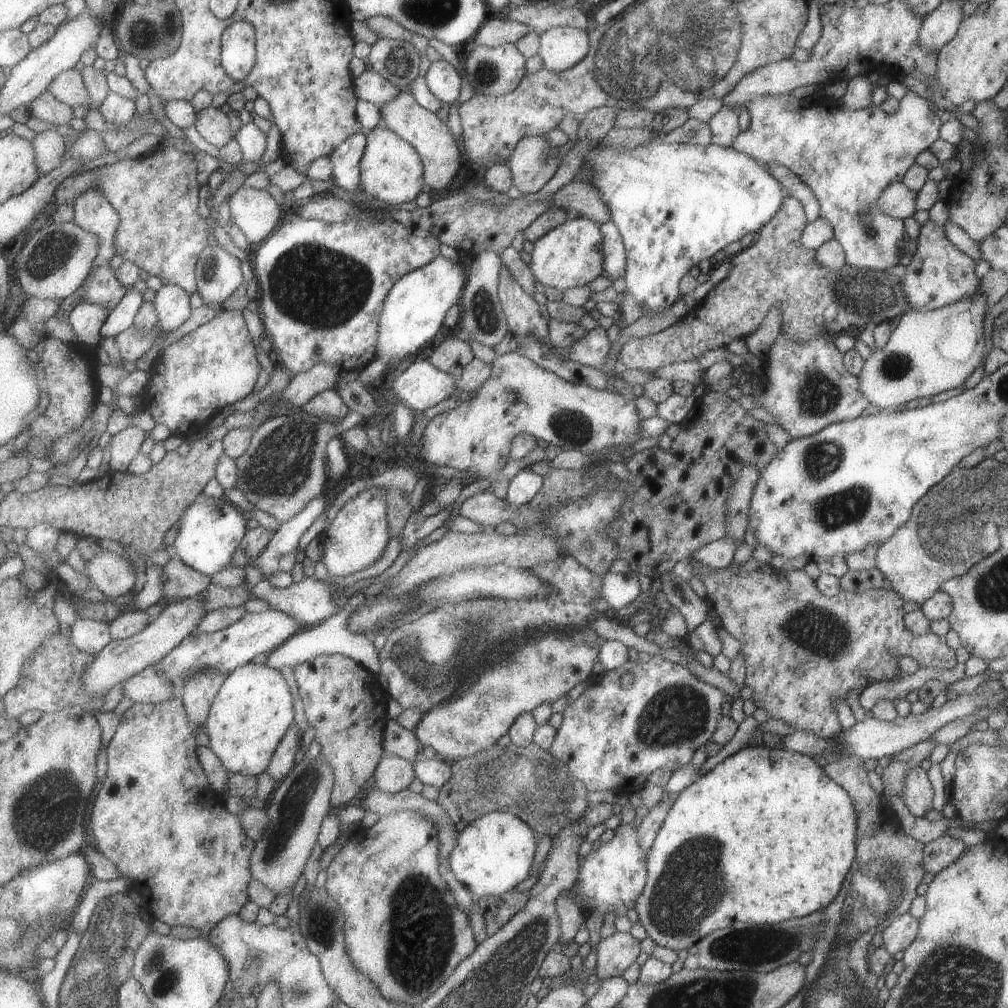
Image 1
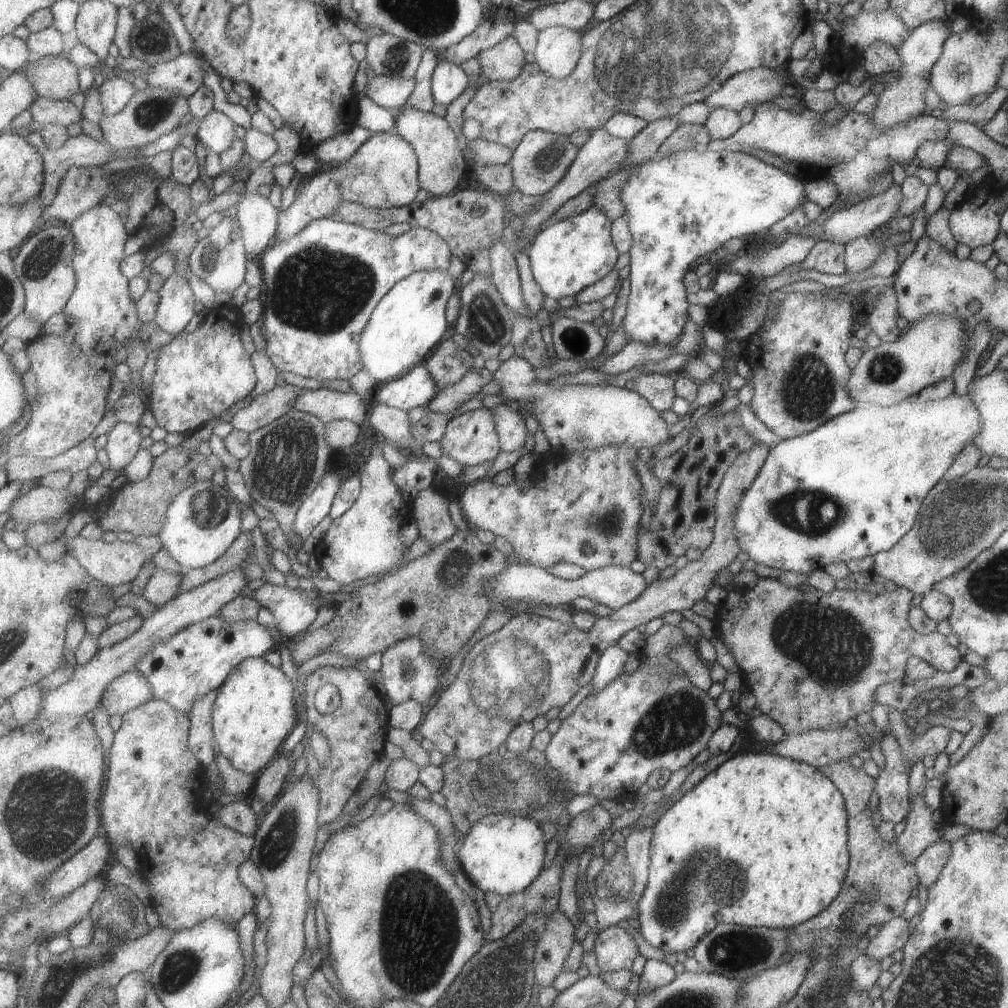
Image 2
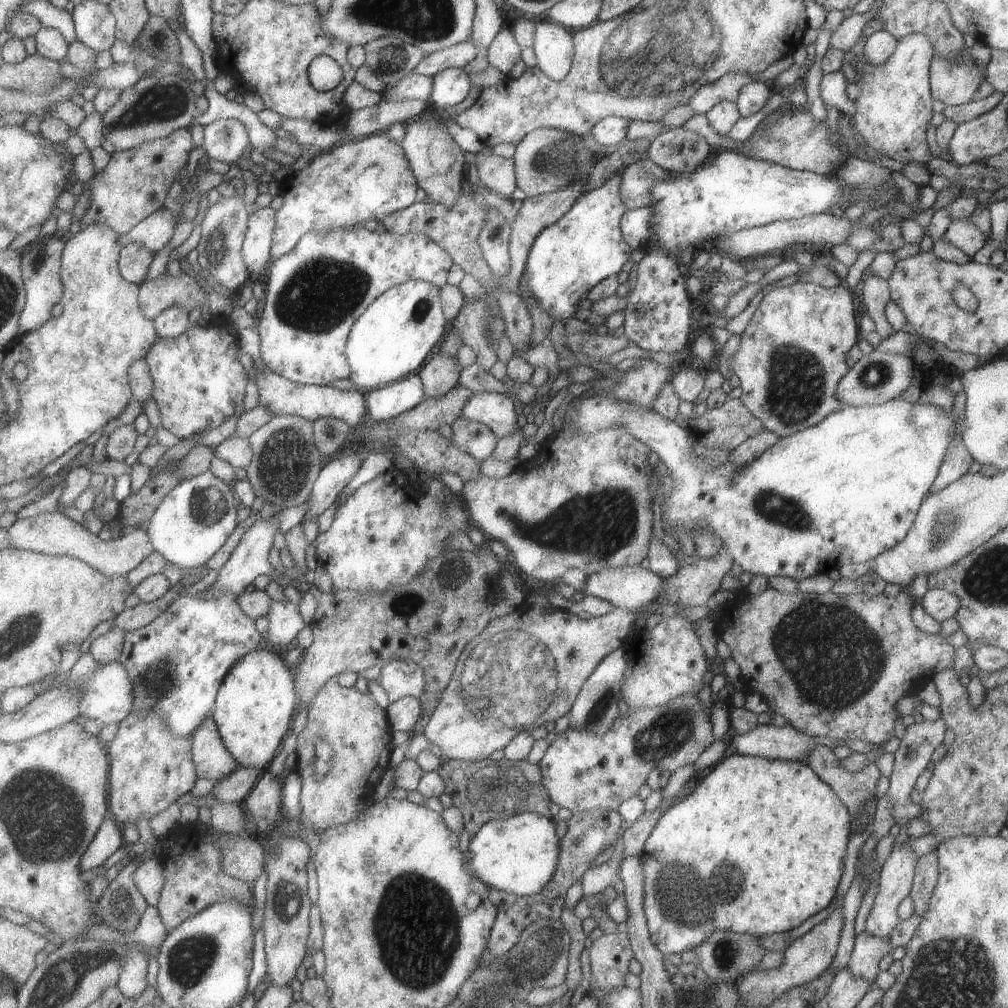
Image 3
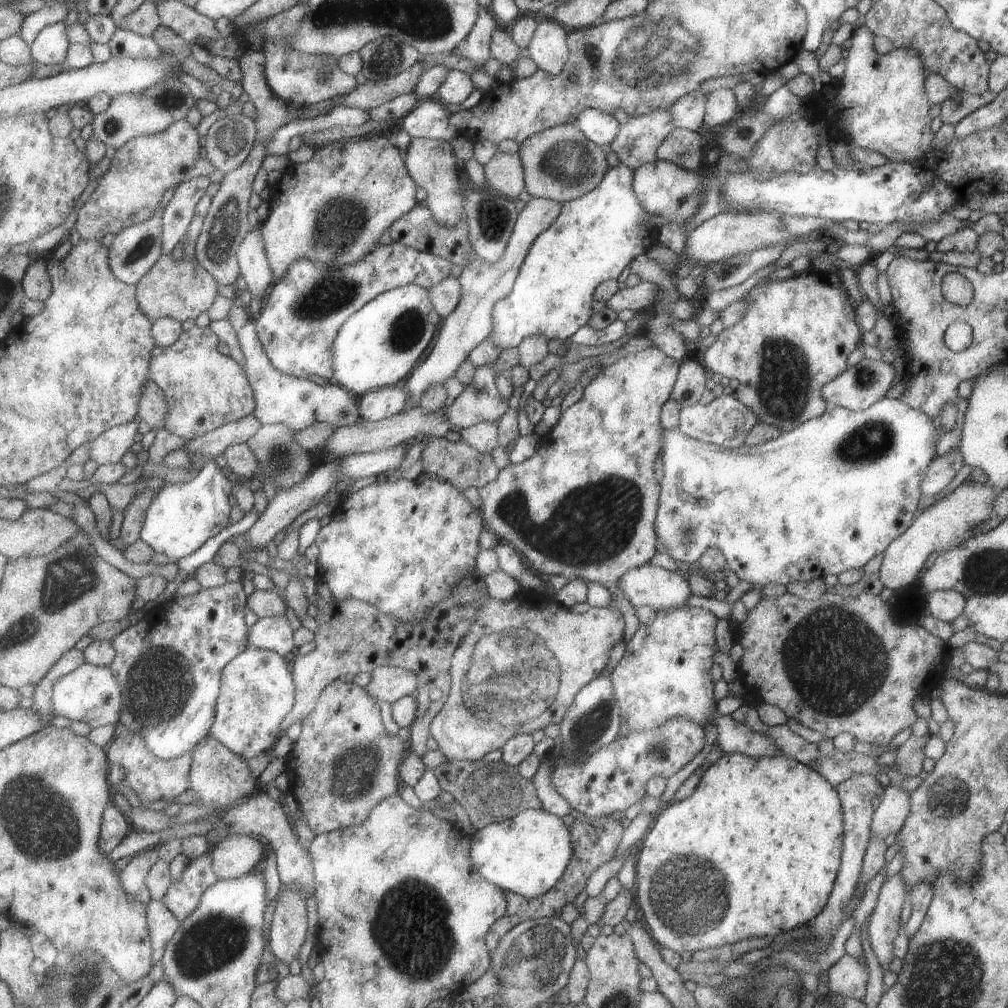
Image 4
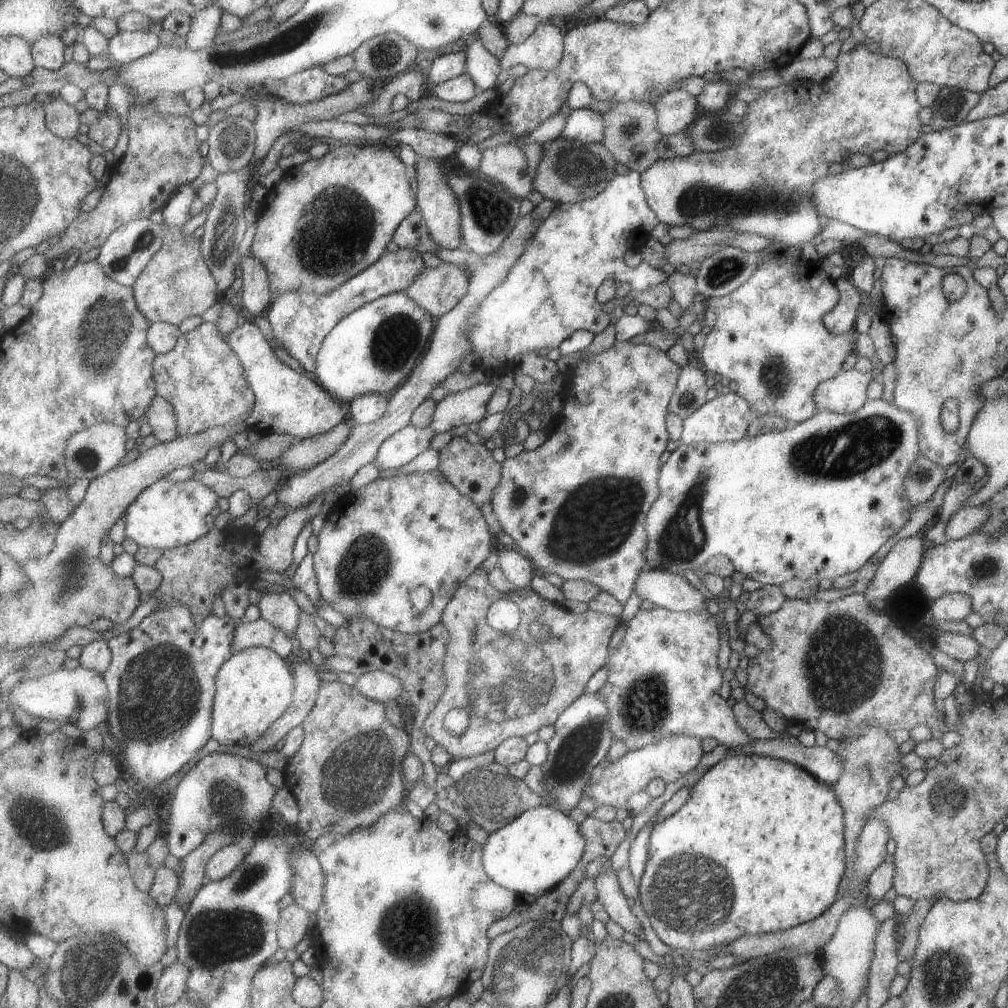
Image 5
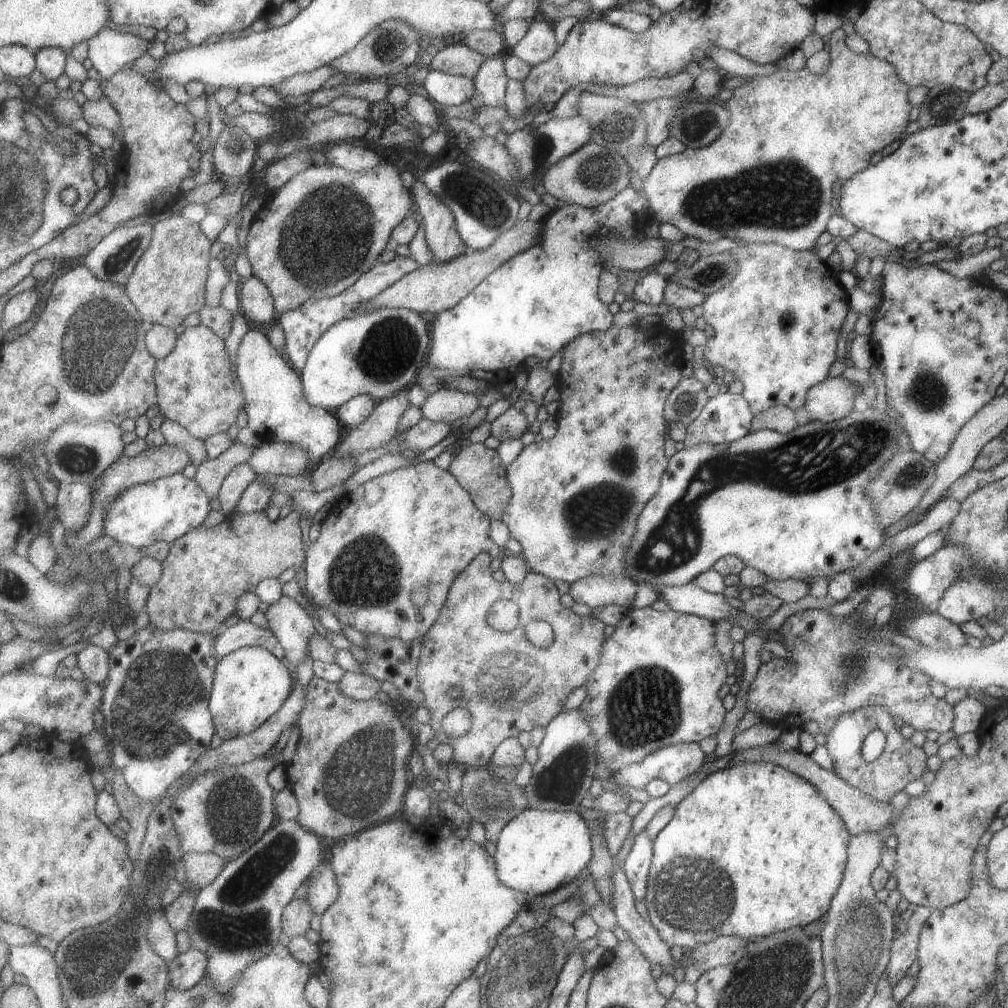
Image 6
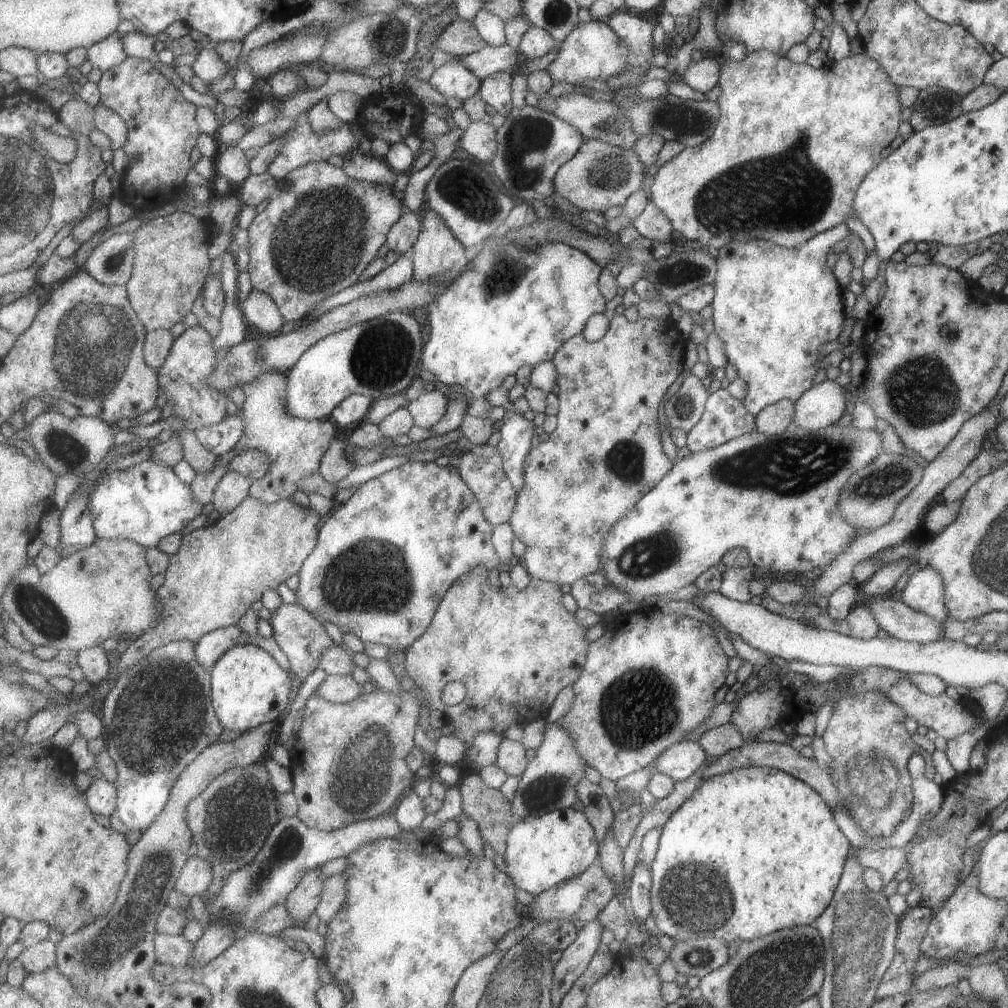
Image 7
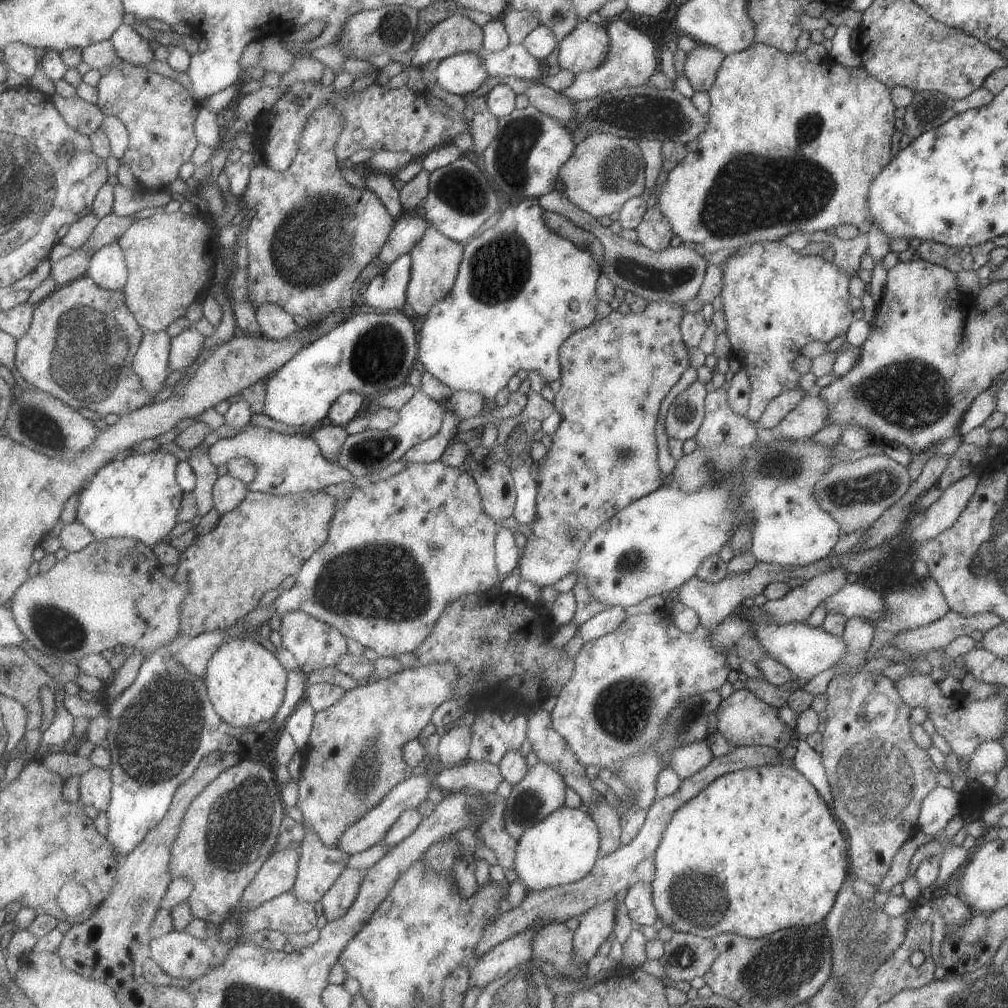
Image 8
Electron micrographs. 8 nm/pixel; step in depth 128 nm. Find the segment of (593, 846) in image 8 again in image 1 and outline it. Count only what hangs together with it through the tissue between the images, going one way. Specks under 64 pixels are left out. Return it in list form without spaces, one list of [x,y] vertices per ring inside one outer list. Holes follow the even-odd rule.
[[[495,811],[462,831],[452,854],[452,868],[478,899],[502,896],[512,892],[532,875],[539,839],[539,833],[526,820],[514,813]]]

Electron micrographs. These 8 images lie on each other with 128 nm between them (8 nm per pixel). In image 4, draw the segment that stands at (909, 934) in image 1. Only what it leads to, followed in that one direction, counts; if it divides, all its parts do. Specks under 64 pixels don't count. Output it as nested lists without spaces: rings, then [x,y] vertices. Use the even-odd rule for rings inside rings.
[[[843,955],[829,968],[829,992],[864,1002],[868,984],[868,965],[851,955]]]

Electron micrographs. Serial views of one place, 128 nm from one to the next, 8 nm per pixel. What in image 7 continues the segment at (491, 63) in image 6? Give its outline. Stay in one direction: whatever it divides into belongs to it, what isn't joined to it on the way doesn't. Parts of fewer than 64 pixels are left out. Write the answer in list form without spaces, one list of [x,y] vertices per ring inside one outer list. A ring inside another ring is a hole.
[[[512,72],[496,73],[483,80],[482,98],[490,105],[492,112],[507,117],[515,109],[515,75]]]

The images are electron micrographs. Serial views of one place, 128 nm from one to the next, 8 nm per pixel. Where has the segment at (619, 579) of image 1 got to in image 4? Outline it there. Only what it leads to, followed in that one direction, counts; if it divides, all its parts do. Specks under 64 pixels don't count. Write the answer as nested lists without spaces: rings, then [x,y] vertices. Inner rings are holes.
[[[651,563],[629,570],[618,586],[633,607],[650,606],[656,612],[680,608],[692,595],[688,581],[680,574]]]

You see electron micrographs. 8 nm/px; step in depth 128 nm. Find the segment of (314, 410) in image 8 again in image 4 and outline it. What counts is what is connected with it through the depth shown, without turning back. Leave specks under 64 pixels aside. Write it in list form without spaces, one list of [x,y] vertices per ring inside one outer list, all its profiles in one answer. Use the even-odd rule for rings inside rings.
[[[412,283],[381,294],[342,327],[335,345],[337,376],[334,383],[349,388],[356,396],[363,398],[370,391],[405,382],[430,353],[443,324],[444,318],[434,304],[428,287]]]

